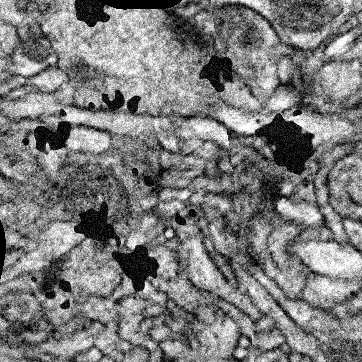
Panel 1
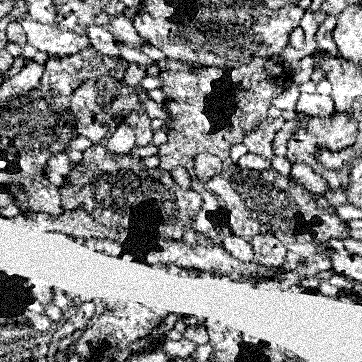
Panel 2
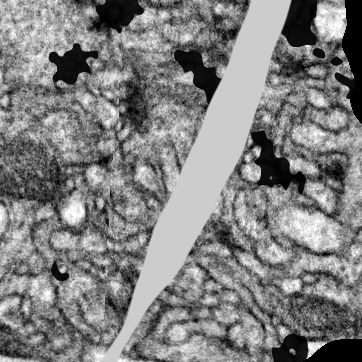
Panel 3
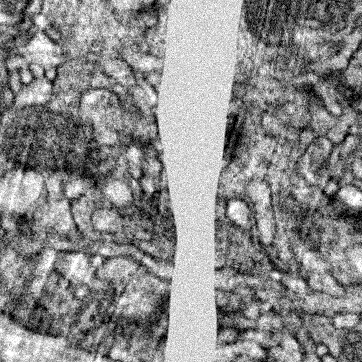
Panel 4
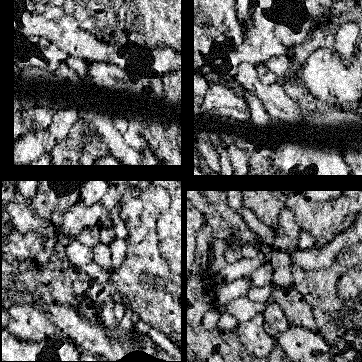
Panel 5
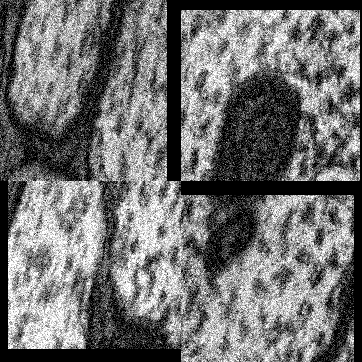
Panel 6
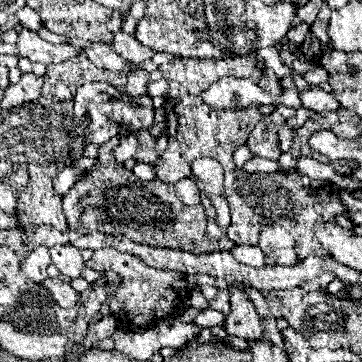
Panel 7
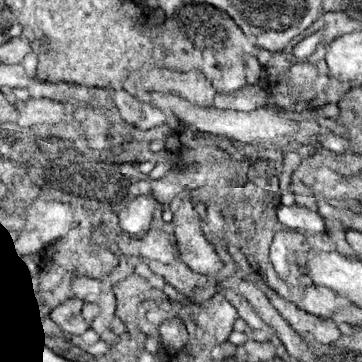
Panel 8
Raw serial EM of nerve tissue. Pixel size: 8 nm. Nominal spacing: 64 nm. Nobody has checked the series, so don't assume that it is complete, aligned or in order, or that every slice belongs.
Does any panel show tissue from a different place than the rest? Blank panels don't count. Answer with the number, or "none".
6

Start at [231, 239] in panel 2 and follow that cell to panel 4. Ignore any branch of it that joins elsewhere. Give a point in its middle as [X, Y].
[295, 283]

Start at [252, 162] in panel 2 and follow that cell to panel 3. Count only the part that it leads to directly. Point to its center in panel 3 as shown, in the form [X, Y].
[254, 172]

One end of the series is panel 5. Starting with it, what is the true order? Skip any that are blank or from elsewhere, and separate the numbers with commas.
5, 1, 8, 3, 4, 7, 2

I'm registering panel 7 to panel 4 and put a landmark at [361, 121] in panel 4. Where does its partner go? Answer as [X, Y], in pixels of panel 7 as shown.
[312, 93]

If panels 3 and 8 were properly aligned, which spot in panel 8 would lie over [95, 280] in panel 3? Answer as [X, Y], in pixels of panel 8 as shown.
[154, 288]

